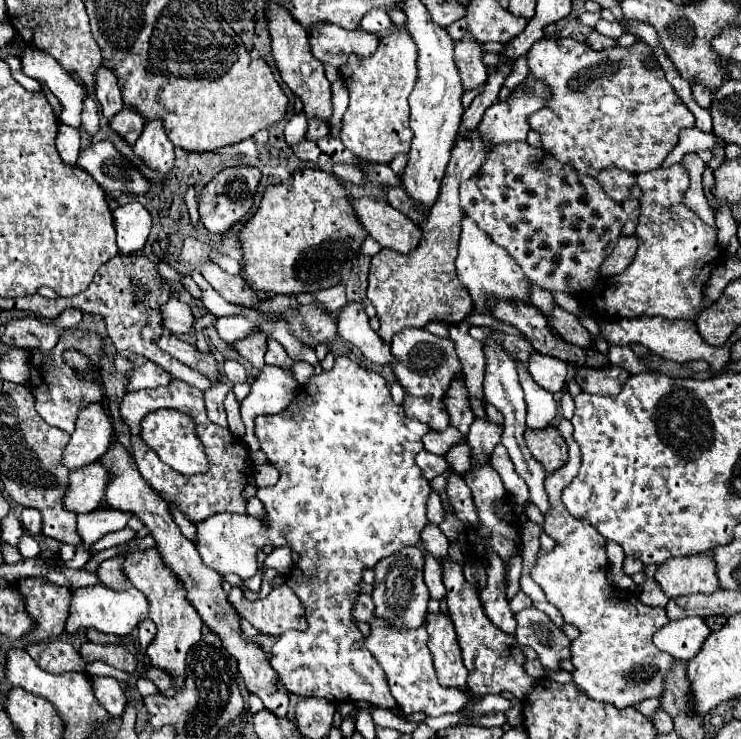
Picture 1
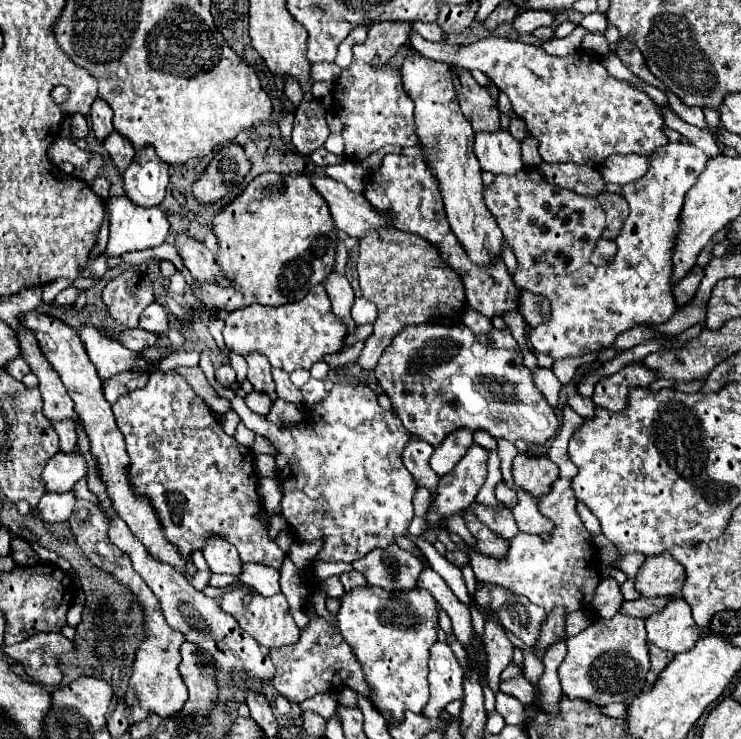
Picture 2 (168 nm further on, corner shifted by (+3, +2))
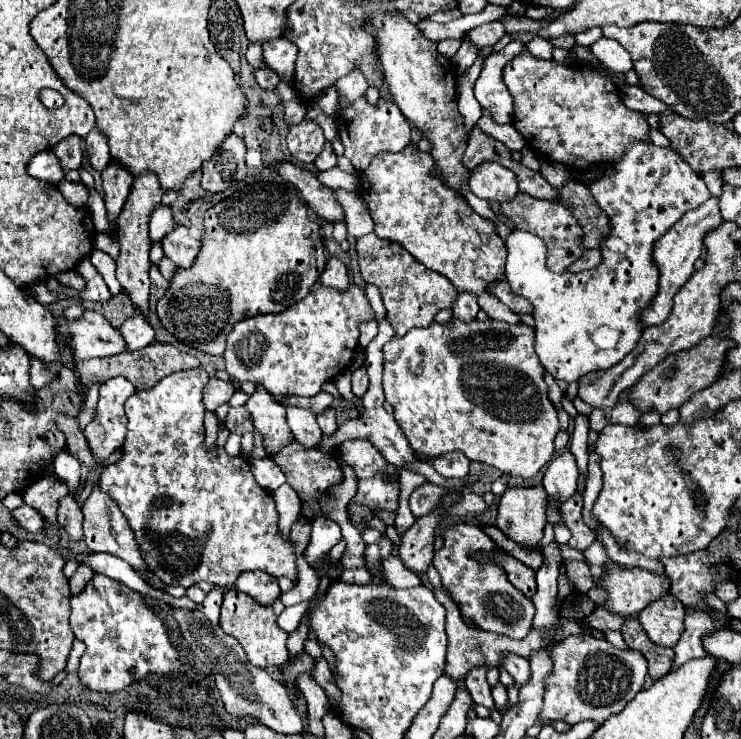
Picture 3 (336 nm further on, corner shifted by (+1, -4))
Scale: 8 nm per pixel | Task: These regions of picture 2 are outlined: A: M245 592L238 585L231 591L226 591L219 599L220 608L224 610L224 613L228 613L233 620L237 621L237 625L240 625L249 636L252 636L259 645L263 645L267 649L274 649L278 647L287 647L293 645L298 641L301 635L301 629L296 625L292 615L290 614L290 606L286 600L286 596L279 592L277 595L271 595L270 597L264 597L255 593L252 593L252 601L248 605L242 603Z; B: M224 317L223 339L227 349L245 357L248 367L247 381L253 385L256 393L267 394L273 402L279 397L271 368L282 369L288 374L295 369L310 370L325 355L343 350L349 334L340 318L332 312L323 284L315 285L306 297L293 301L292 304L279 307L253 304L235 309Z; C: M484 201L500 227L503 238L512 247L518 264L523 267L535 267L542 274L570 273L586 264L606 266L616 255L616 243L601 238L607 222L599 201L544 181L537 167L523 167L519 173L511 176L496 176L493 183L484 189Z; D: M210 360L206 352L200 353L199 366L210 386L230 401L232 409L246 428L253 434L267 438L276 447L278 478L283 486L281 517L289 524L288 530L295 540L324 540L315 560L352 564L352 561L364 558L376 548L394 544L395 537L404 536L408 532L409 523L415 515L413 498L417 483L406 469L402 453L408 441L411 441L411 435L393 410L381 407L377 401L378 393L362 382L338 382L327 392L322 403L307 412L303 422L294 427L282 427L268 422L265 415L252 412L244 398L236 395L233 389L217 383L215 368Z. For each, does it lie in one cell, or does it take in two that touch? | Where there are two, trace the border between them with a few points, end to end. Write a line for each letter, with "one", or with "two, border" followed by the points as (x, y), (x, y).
A: one
B: two, border (245, 358), (251, 352), (258, 352), (268, 361), (271, 367)
C: two, border (601, 238), (595, 243), (596, 245), (591, 252), (589, 258), (591, 263)
D: one

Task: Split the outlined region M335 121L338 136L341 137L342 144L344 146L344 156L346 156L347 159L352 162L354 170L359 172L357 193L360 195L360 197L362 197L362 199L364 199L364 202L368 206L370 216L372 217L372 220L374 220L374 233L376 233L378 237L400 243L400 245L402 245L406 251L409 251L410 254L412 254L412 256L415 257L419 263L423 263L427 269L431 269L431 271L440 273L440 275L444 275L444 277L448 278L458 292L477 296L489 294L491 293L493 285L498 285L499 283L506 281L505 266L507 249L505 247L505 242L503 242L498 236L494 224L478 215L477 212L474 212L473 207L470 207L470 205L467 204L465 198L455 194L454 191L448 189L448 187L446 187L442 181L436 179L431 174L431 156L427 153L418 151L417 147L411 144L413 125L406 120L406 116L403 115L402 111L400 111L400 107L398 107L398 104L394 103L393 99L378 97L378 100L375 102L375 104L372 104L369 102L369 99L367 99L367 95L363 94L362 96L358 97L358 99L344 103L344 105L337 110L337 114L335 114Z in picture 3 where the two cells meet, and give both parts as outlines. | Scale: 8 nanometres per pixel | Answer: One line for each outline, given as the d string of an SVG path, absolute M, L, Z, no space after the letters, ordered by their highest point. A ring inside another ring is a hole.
M367 95L344 103L335 114L338 136L342 139L344 156L352 162L354 170L361 172L370 166L375 155L381 152L400 152L411 144L412 127L393 99L378 97L375 104L369 102Z
M407 144L400 152L381 152L375 155L366 170L359 172L357 193L364 199L372 220L374 233L381 239L397 241L427 269L440 273L458 292L473 295L491 293L493 285L506 281L507 249L494 224L474 212L465 198L448 189L431 174L432 160L427 153Z

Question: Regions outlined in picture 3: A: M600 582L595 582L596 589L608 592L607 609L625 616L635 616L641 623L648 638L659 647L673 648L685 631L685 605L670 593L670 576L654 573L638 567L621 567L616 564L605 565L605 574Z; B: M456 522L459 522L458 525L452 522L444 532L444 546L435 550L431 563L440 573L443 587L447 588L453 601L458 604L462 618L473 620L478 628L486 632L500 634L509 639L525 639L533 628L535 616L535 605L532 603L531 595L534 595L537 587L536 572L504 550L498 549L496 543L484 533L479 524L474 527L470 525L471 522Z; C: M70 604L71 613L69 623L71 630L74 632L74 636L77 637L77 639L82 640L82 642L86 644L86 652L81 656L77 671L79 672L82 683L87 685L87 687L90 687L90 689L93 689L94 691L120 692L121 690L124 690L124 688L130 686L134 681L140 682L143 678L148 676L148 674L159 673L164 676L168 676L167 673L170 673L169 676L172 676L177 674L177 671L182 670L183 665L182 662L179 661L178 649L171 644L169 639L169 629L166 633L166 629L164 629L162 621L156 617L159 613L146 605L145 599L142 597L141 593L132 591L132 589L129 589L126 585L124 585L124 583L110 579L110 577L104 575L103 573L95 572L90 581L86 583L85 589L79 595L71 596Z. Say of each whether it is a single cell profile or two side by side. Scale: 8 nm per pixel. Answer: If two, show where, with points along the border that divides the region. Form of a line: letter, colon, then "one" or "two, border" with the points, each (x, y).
A: two, border (669, 592), (650, 602), (635, 616)
B: two, border (497, 549), (479, 549), (471, 556), (480, 563), (495, 562), (507, 578), (530, 597)
C: one

